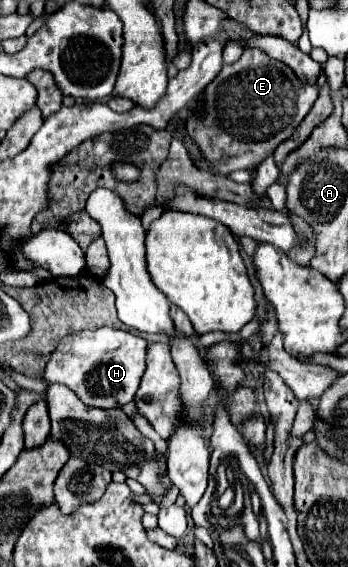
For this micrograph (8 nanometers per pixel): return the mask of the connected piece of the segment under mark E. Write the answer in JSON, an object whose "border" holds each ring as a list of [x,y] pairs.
{"border":[[[247,48],[243,56],[229,66],[223,66],[217,78],[205,88],[205,116],[191,114],[187,122],[187,134],[201,148],[201,158],[193,158],[195,166],[205,172],[217,176],[229,176],[233,170],[253,170],[257,168],[265,156],[273,154],[273,150],[287,138],[293,136],[301,120],[307,116],[311,106],[319,96],[317,84],[301,82],[287,64],[279,64],[279,60],[271,60],[261,48]]]}

